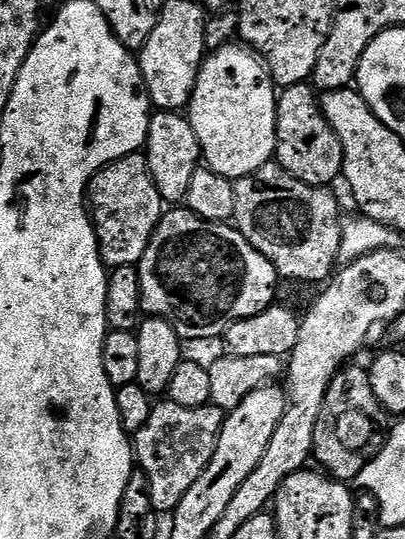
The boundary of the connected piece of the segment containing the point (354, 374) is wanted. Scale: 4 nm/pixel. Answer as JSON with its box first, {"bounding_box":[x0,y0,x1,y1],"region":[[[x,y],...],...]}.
{"bounding_box":[313,365,387,481],"region":[[[346,365],[335,373],[331,385],[325,394],[323,409],[319,413],[319,421],[315,425],[315,441],[313,442],[313,459],[319,464],[322,472],[328,473],[338,481],[355,481],[359,473],[363,473],[366,465],[373,460],[387,438],[387,426],[385,419],[387,413],[382,409],[379,397],[375,397],[375,389],[371,389],[369,372],[364,366],[353,367]]]}

